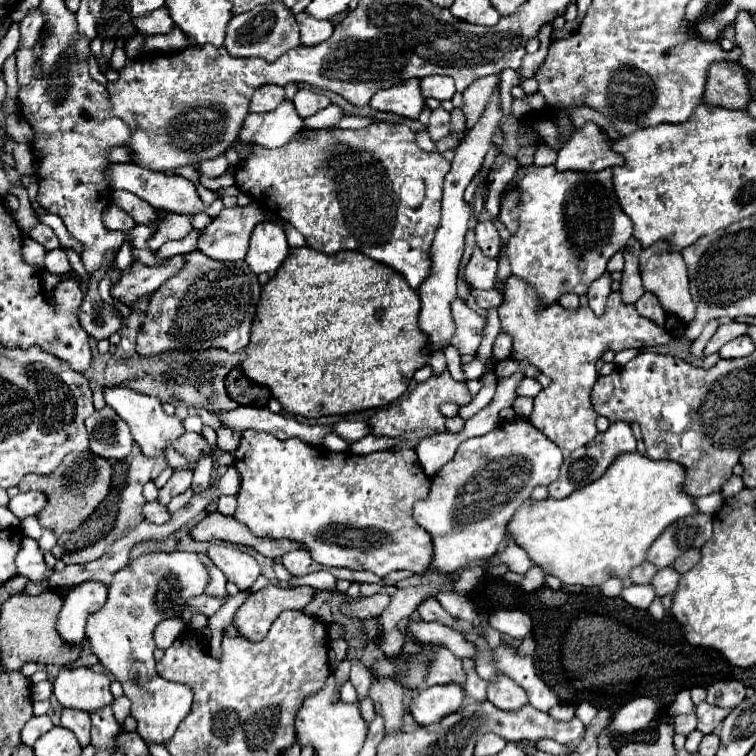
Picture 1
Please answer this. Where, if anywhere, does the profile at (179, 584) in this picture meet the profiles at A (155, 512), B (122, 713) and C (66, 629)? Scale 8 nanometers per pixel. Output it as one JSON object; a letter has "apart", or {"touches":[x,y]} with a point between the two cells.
{"A":"apart","B":{"touches":[129,701]},"C":{"touches":[92,613]}}

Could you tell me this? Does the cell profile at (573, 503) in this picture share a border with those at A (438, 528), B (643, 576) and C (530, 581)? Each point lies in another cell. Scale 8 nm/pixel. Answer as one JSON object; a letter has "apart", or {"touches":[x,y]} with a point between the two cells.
{"A":{"touches":[512,516]},"B":{"touches":[633,568]},"C":{"touches":[540,567]}}

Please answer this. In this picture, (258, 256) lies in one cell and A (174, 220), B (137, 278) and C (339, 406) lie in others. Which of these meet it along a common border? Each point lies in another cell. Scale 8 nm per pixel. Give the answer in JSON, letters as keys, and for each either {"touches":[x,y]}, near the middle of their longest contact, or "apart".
{"A":"apart","B":"apart","C":{"touches":[282,263]}}

